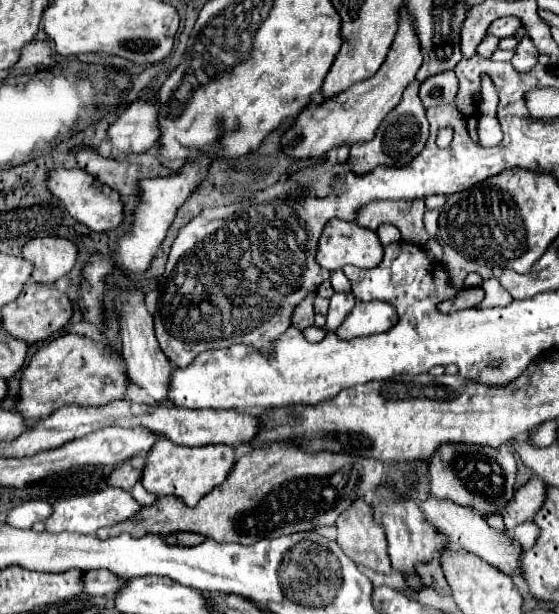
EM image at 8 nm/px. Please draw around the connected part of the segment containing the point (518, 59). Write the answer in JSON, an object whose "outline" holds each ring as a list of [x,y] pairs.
{"outline":[[[524,35],[524,37],[520,39],[520,43],[518,43],[518,47],[514,49],[512,65],[514,65],[518,71],[526,73],[526,69],[532,69],[536,63],[538,63],[538,51],[536,51],[534,43],[530,41],[530,37]]]}

